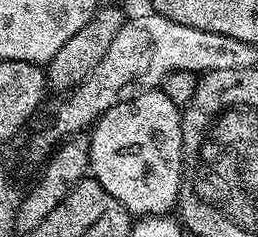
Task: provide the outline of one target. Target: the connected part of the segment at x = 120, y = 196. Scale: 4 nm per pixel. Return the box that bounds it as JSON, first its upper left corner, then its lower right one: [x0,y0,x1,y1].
[89,89,184,217]

